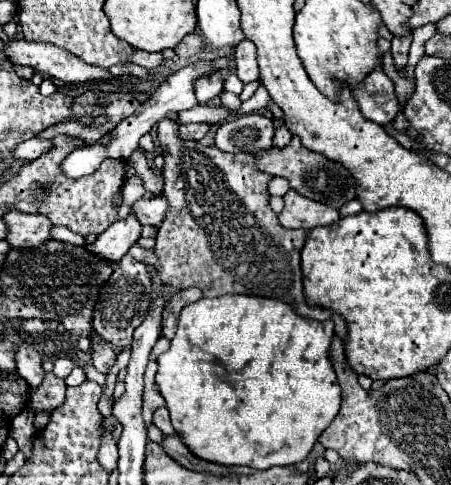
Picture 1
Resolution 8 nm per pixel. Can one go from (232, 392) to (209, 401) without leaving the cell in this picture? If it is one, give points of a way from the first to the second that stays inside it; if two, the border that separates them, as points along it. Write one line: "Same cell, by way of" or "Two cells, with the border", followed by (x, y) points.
Same cell, by way of (219, 393)

